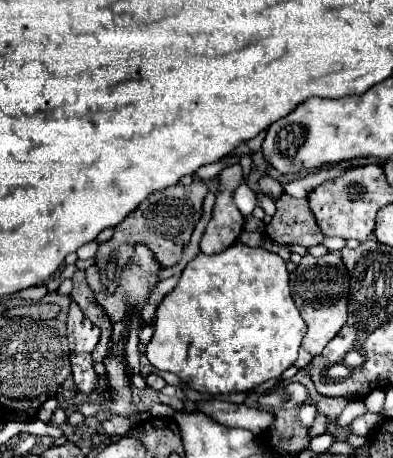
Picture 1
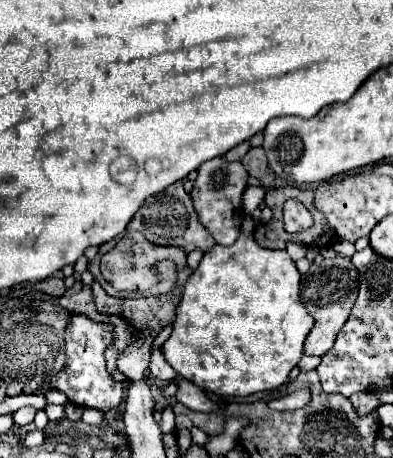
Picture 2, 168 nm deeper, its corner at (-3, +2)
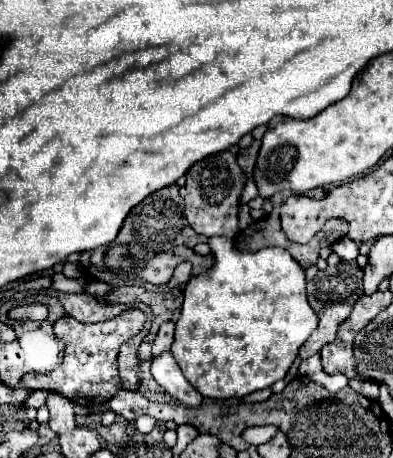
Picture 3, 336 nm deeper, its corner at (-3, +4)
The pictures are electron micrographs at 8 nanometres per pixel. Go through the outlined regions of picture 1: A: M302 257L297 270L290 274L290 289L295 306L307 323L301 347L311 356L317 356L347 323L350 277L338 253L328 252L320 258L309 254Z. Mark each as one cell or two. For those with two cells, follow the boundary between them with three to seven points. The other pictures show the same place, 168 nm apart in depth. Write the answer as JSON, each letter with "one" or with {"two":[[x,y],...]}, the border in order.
{"A":"one"}

